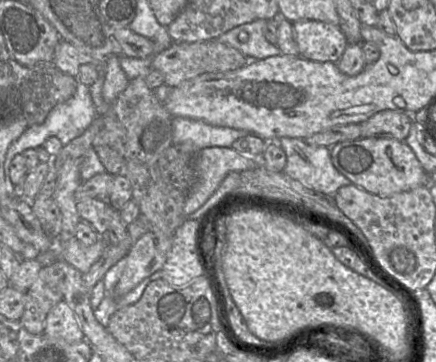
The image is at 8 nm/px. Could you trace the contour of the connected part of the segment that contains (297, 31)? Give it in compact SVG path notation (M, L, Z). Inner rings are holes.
M317 20L292 23L299 56L316 62L338 62L348 45L340 26Z

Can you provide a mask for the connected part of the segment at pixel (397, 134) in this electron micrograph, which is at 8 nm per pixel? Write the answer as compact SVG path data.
M383 110L360 123L360 138L391 138L405 141L411 124L404 111Z

